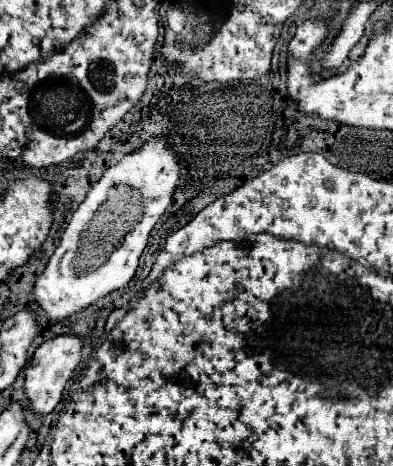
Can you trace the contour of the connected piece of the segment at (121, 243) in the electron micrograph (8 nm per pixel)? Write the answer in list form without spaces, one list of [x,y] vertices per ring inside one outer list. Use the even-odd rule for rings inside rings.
[[[163,139],[147,141],[139,151],[133,151],[121,159],[119,165],[109,167],[103,177],[91,187],[85,201],[73,213],[67,229],[61,235],[61,243],[51,255],[45,271],[37,277],[33,287],[33,299],[47,313],[49,323],[59,323],[81,309],[95,305],[99,299],[115,289],[123,289],[133,279],[139,257],[147,245],[147,237],[153,225],[159,221],[163,211],[173,199],[173,191],[179,181],[179,163],[175,153],[171,153]]]

